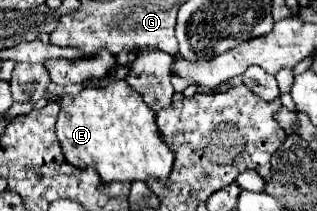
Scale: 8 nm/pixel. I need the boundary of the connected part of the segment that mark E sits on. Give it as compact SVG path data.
M126 80L108 82L102 88L84 88L80 94L64 94L60 100L60 114L56 122L56 136L60 140L62 152L66 160L78 168L94 168L104 184L110 182L146 182L150 176L160 178L162 182L168 178L172 170L174 152L162 142L156 128L156 114L144 104L142 96Z

